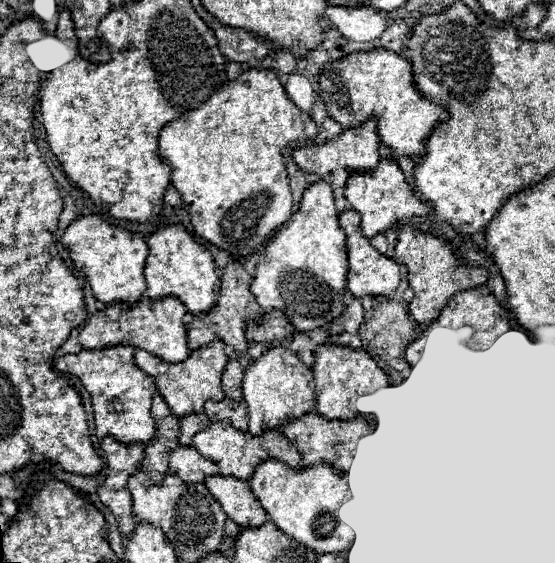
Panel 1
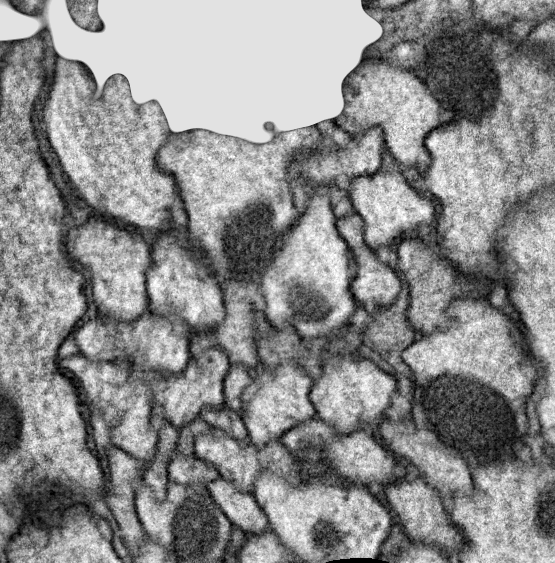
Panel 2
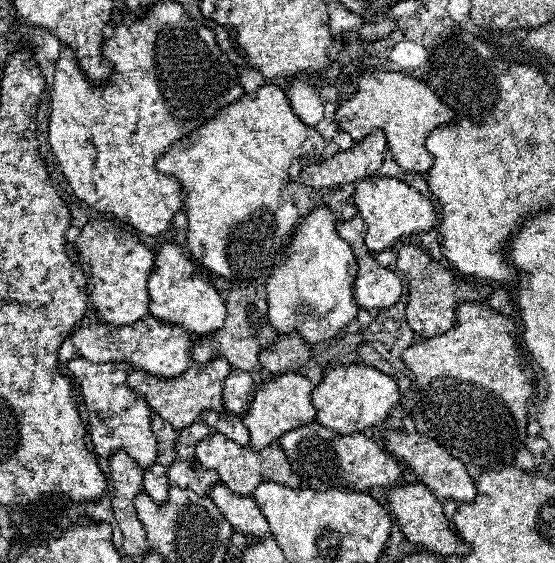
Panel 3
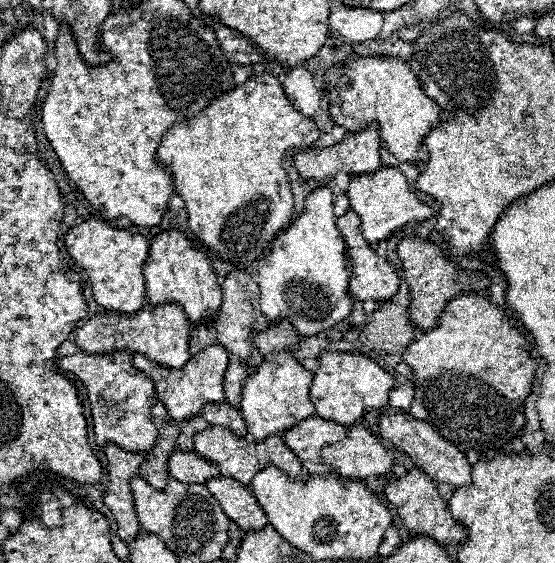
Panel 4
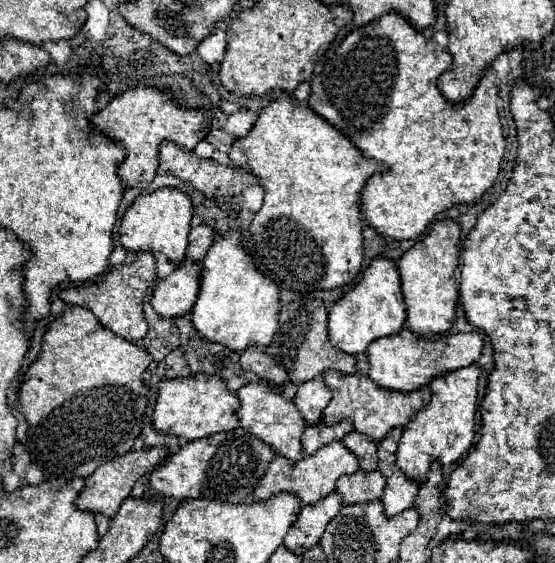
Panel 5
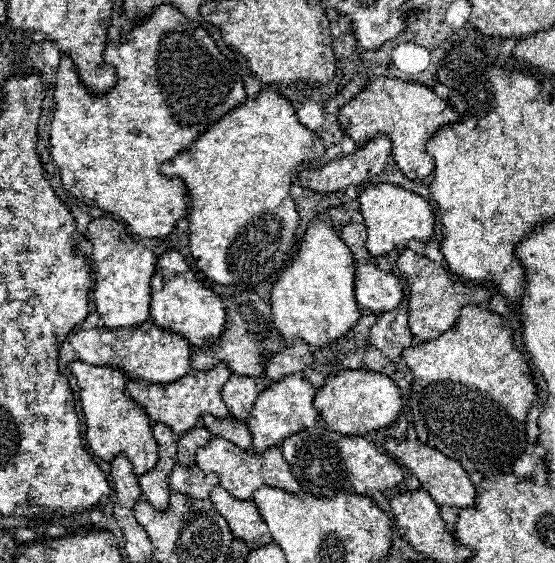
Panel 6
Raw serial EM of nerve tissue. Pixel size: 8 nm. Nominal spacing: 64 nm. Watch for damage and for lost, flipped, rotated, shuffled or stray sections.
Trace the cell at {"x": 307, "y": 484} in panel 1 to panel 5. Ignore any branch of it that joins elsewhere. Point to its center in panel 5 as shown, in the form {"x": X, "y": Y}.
{"x": 206, "y": 542}

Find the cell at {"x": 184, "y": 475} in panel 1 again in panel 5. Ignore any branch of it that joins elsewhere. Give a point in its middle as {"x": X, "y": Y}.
{"x": 367, "y": 486}

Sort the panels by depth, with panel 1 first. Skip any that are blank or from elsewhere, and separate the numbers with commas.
1, 4, 2, 3, 6, 5

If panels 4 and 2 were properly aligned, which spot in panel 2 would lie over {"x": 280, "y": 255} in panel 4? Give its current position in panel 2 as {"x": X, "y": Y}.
{"x": 280, "y": 255}

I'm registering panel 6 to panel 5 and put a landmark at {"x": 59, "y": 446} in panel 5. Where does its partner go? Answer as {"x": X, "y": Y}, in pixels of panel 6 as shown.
{"x": 495, "y": 446}

